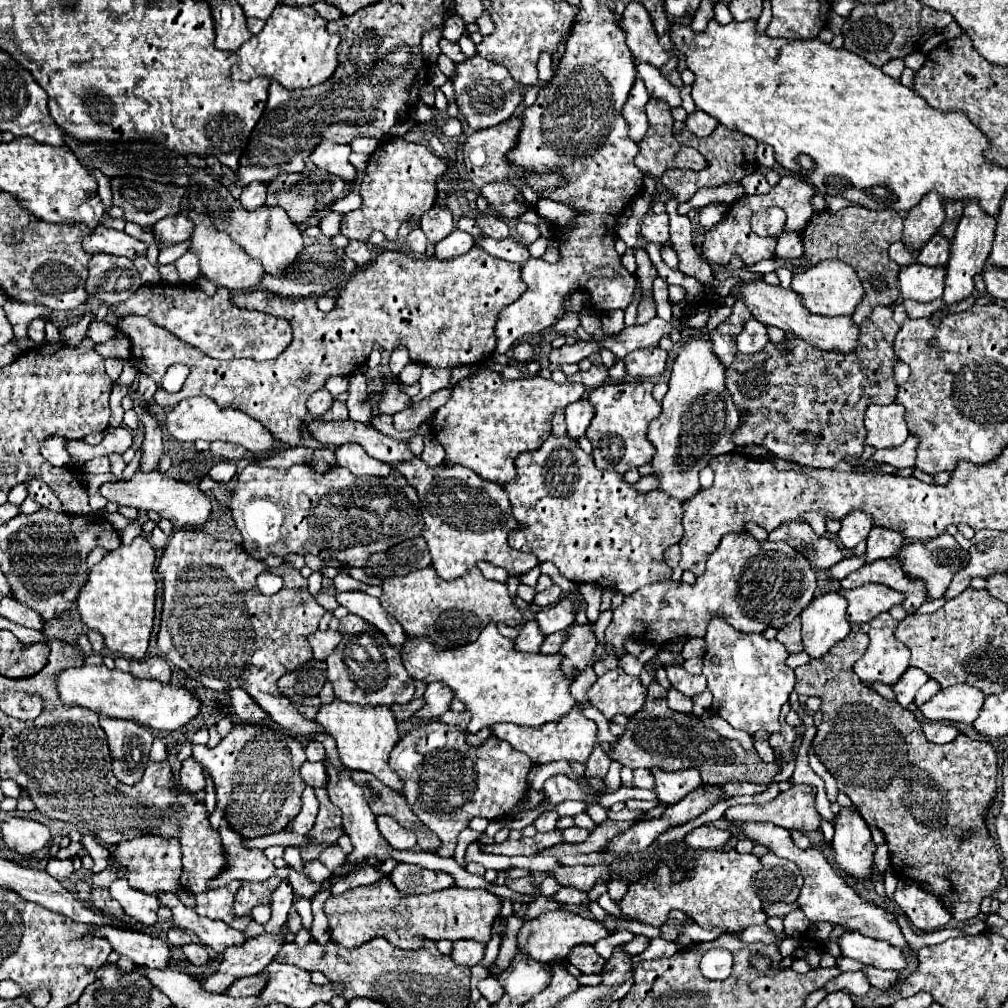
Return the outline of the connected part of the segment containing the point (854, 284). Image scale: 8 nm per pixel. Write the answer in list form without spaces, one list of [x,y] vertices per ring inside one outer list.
[[[838,258],[818,262],[798,274],[794,274],[792,290],[796,294],[800,294],[806,310],[810,310],[814,314],[822,314],[822,316],[852,316],[860,298],[864,296],[862,282],[858,280],[854,268]]]

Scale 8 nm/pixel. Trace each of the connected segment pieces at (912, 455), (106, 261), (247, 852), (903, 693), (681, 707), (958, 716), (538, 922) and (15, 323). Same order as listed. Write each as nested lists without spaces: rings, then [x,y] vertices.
[[[908,436],[908,440],[898,446],[898,448],[888,448],[888,450],[876,450],[872,454],[872,462],[882,462],[882,464],[890,464],[894,468],[914,468],[914,460],[916,460],[916,446],[918,446],[918,438],[916,436]]]
[[[110,254],[92,256],[86,280],[86,290],[90,296],[106,304],[118,304],[138,290],[138,286],[142,286],[142,280],[130,258]]]
[[[224,818],[220,822],[220,834],[222,834],[222,844],[224,844],[224,856],[226,856],[226,870],[208,882],[210,888],[220,888],[228,884],[230,880],[250,880],[250,882],[260,882],[266,880],[276,868],[274,864],[264,856],[262,850],[258,848],[246,848],[244,846],[244,836],[238,834]]]
[[[908,668],[906,674],[902,674],[902,678],[892,686],[896,700],[906,708],[908,704],[914,702],[914,694],[928,682],[928,676],[918,670],[918,668]]]
[[[670,688],[670,690],[668,690],[668,706],[670,706],[672,710],[676,710],[676,712],[686,712],[686,714],[690,714],[692,708],[694,708],[694,702],[692,702],[692,698],[686,698],[686,696],[682,696],[678,690]]]
[[[956,684],[934,694],[926,704],[918,706],[930,722],[962,722],[972,724],[984,704],[984,694],[968,684]]]
[[[556,910],[556,912],[546,912],[534,920],[524,922],[518,932],[516,946],[518,946],[518,952],[524,952],[528,958],[550,964],[550,962],[562,962],[562,958],[566,958],[574,946],[582,942],[596,944],[600,938],[606,938],[606,936],[608,932],[604,930],[604,926],[600,926],[600,922],[582,918],[578,914],[570,914],[564,910]]]
[[[6,300],[6,304],[2,306],[12,328],[14,328],[14,344],[20,348],[20,352],[27,351],[27,348],[21,344],[28,338],[28,326],[34,318],[44,318],[50,320],[52,318],[52,310],[42,306],[42,304],[24,304],[24,302],[16,302],[16,300]]]

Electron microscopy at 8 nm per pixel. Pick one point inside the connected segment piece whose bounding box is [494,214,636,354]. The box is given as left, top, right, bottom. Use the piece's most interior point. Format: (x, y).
(589, 262)

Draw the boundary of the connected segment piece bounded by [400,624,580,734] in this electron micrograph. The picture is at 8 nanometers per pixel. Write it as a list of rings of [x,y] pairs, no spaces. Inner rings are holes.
[[[496,624],[486,626],[476,642],[462,648],[438,652],[430,638],[408,638],[402,648],[402,662],[414,680],[446,682],[456,698],[466,704],[472,714],[468,732],[476,734],[484,726],[500,722],[514,722],[524,726],[542,726],[546,722],[558,722],[572,708],[578,708],[578,700],[570,694],[574,678],[564,676],[560,670],[562,654],[526,654],[514,648],[514,640],[500,636]]]

